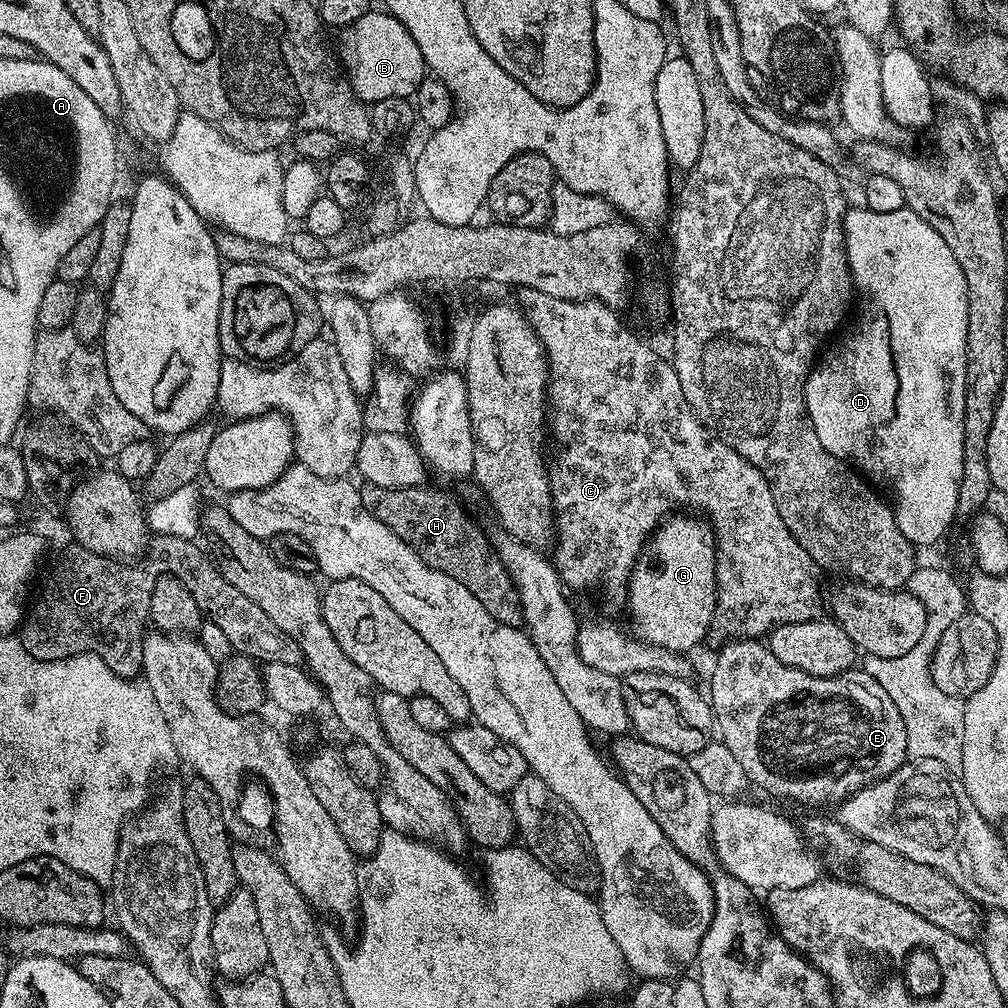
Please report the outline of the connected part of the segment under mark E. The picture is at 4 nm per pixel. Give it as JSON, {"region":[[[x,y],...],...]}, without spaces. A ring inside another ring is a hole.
{"region":[[[729,639],[720,648],[716,656],[716,665],[712,668],[712,692],[710,691],[710,703],[714,717],[714,728],[719,739],[728,747],[730,754],[738,758],[742,770],[746,770],[749,781],[753,785],[765,788],[776,796],[785,796],[788,800],[801,800],[804,804],[832,804],[839,805],[840,801],[848,799],[858,790],[870,786],[879,780],[885,780],[894,770],[898,770],[909,759],[907,750],[907,738],[905,723],[902,716],[894,706],[894,701],[878,686],[878,682],[863,670],[843,672],[837,676],[811,676],[802,670],[794,670],[782,666],[778,658],[770,651],[767,643],[760,640],[734,640]]]}

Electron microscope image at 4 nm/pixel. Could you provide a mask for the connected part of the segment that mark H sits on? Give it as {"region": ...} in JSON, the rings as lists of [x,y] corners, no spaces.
{"region":[[[364,484],[360,488],[360,497],[366,510],[370,510],[378,522],[390,526],[390,530],[394,530],[402,542],[409,544],[426,566],[442,570],[442,574],[450,574],[450,578],[462,582],[462,586],[466,586],[466,590],[486,606],[490,618],[506,626],[521,627],[524,615],[516,584],[506,566],[502,566],[489,533],[484,533],[476,525],[475,518],[450,493],[428,487],[387,488]]]}

